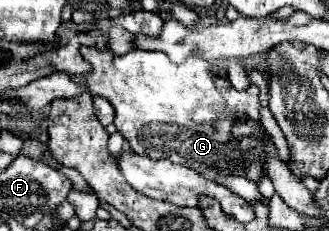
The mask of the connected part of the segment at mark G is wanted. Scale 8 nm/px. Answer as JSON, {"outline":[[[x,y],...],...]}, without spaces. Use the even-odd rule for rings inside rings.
{"outline":[[[84,47],[84,59],[94,65],[90,75],[82,77],[82,83],[88,85],[88,91],[92,95],[102,95],[110,99],[116,117],[114,125],[118,133],[124,135],[124,139],[130,143],[130,149],[138,155],[146,155],[154,161],[166,157],[172,163],[180,163],[186,167],[196,169],[206,179],[214,179],[216,175],[226,175],[228,169],[242,169],[244,175],[250,181],[256,181],[258,177],[264,177],[264,169],[260,165],[264,143],[258,143],[258,137],[236,141],[232,137],[232,125],[234,119],[250,119],[260,123],[260,89],[256,85],[250,85],[244,91],[236,91],[228,77],[220,77],[210,69],[210,63],[200,59],[190,59],[184,65],[174,65],[170,59],[158,51],[130,51],[124,57],[112,55],[110,49],[96,51],[92,47]]]}

